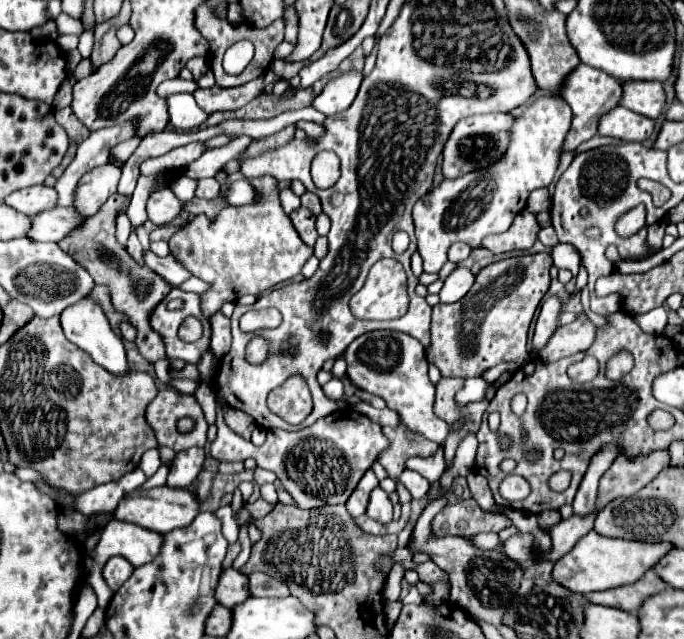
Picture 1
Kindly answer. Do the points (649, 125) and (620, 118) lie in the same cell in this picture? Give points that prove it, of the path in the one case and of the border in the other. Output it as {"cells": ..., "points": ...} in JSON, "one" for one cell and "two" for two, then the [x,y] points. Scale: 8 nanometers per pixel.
{"cells":"one","points":[[642,128]]}

